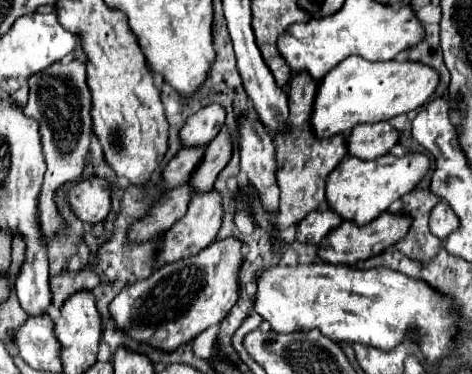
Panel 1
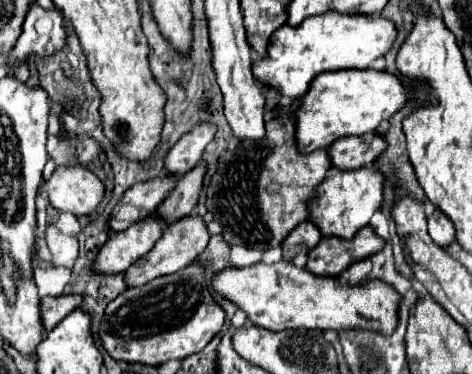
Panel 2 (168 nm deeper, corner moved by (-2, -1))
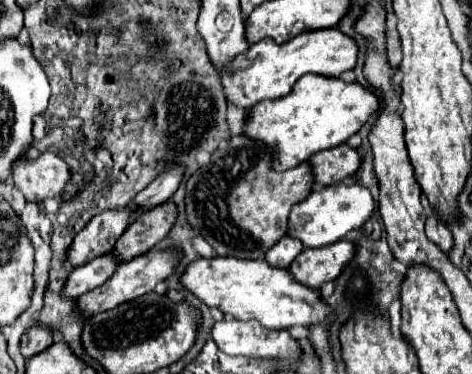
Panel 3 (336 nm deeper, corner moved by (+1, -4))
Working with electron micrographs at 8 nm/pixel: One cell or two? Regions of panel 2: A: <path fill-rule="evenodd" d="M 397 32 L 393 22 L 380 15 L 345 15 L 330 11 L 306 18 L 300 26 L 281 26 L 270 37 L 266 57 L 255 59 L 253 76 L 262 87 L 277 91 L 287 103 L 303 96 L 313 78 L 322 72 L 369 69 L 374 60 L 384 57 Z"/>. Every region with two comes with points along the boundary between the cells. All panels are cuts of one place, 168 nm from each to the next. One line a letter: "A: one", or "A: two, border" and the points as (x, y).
A: one

